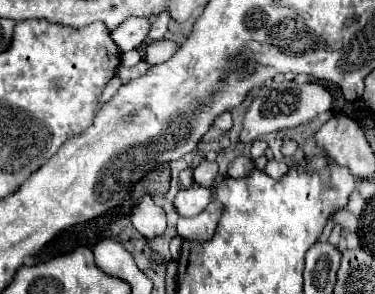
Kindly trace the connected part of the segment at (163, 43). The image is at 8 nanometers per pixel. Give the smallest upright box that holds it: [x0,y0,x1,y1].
[145,40,177,64]

